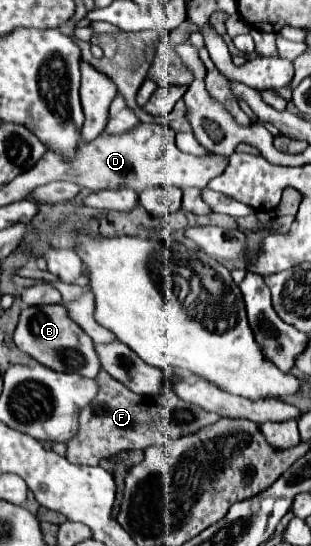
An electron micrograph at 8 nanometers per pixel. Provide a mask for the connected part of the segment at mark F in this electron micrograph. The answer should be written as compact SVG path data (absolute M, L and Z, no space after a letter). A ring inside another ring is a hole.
M99 371L95 381L99 385L99 393L95 395L95 401L91 401L91 405L81 409L79 431L67 443L65 457L71 463L97 465L101 459L111 457L119 451L129 451L129 449L143 451L151 445L165 445L171 439L197 433L199 429L213 425L215 421L221 419L215 413L209 413L197 405L181 401L171 391L165 391L161 395L155 395L155 421L153 421L153 397L131 393L131 389L115 381L105 371Z

